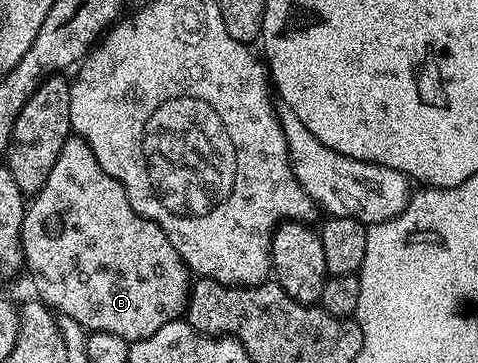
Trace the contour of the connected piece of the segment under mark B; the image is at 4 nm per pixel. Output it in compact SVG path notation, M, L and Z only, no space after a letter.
M71 137L65 142L63 149L59 149L59 157L55 157L55 165L52 166L51 173L47 173L47 181L43 185L43 189L39 189L37 194L28 200L21 226L21 252L25 254L24 270L27 275L29 271L30 277L33 278L33 287L37 290L34 291L36 298L57 315L66 315L79 321L79 325L83 325L86 332L115 333L115 337L123 337L131 344L143 337L151 337L151 333L155 333L155 329L163 329L163 325L176 323L184 316L191 286L189 268L179 257L175 245L171 245L171 241L167 241L167 233L163 233L163 229L159 229L159 225L155 225L155 221L135 213L135 209L129 204L129 198L123 185L104 171L99 165L99 161L95 161L95 155L91 153L85 139Z

